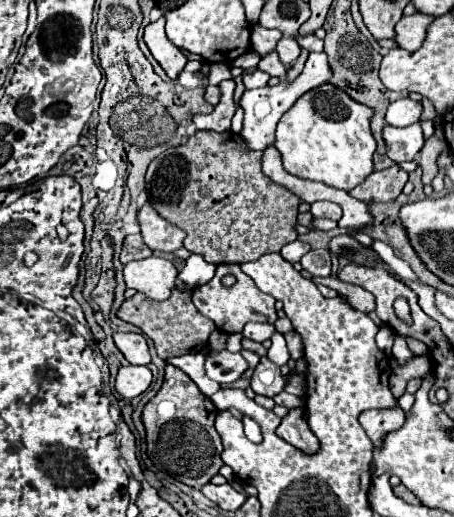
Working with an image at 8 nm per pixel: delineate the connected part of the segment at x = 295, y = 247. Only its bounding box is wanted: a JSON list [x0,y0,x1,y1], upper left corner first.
[281,241,311,263]

